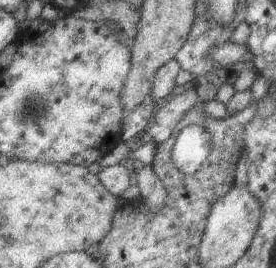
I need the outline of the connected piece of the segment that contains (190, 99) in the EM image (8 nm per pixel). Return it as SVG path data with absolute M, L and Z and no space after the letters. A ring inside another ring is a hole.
M189 88L179 94L171 103L159 108L155 113L154 121L147 128L147 133L155 143L160 144L167 141L175 126L181 121L182 117L193 106L201 103L200 97L197 96L195 89Z

